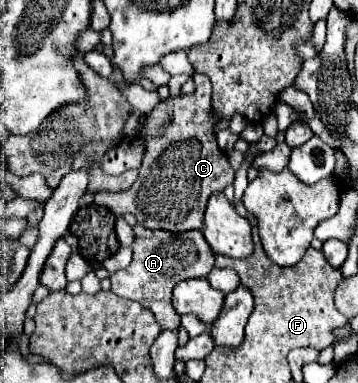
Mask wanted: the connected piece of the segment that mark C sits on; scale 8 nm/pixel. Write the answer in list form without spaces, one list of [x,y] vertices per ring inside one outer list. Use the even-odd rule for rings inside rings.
[[[195,73],[195,93],[177,95],[161,101],[143,125],[147,149],[139,167],[137,181],[127,191],[97,191],[95,203],[107,207],[115,215],[131,211],[137,223],[147,229],[163,231],[189,231],[203,225],[203,213],[213,193],[221,193],[235,181],[235,169],[229,165],[227,155],[217,147],[211,121],[211,81]]]

